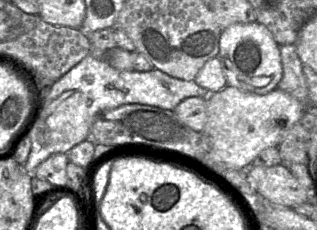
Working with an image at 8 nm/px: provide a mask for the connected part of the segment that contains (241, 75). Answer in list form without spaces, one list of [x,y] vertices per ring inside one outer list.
[[[258,22],[233,24],[222,30],[218,58],[228,85],[244,92],[267,94],[277,89],[282,79],[280,46],[269,29]]]

